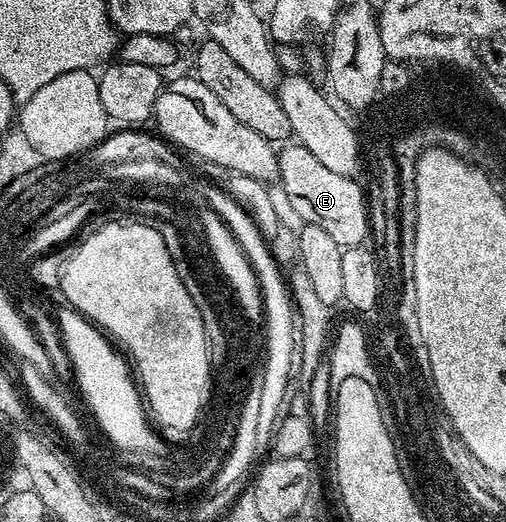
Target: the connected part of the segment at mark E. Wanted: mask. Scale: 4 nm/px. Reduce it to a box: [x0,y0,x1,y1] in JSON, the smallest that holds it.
[278,144,370,248]

